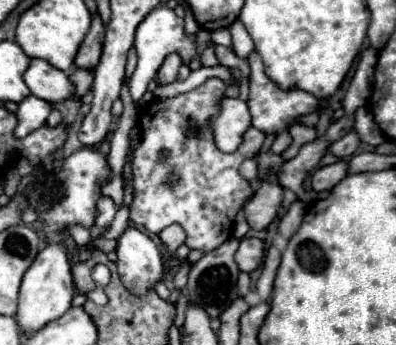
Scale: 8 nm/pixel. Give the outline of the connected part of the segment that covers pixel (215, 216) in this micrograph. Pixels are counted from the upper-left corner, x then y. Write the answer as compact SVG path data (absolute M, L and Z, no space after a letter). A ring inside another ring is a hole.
M208 79L194 91L176 95L172 99L154 101L150 107L146 107L146 113L138 115L138 125L142 129L142 141L134 153L132 171L134 171L134 201L130 205L130 221L134 225L142 225L152 235L158 235L162 229L166 229L172 223L180 223L186 231L186 245L190 249L198 249L202 253L208 253L216 247L220 247L226 239L232 237L234 217L238 209L252 197L252 189L248 181L238 173L238 167L244 159L252 157L256 151L234 151L234 153L222 153L212 137L208 121L216 115L218 103L224 97L226 85L222 79ZM160 149L168 151L168 159L160 161L158 153Z

